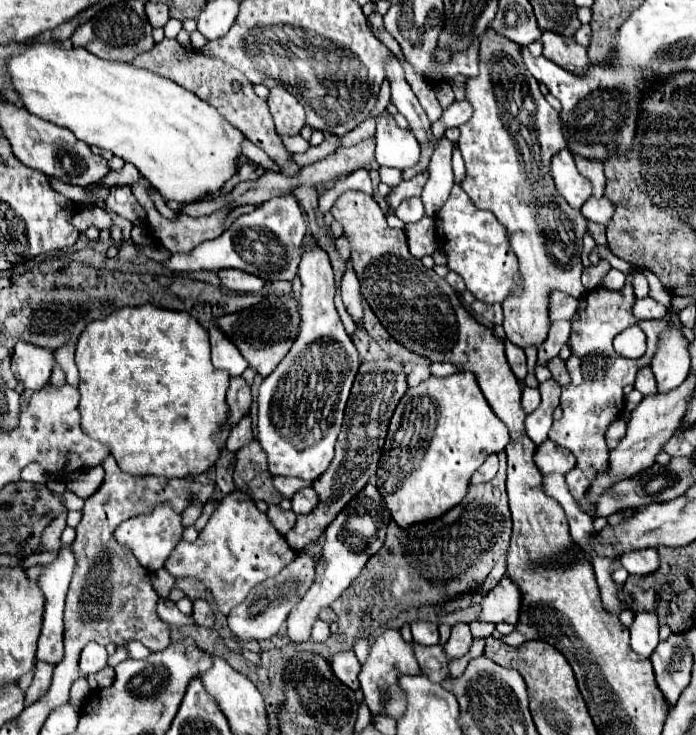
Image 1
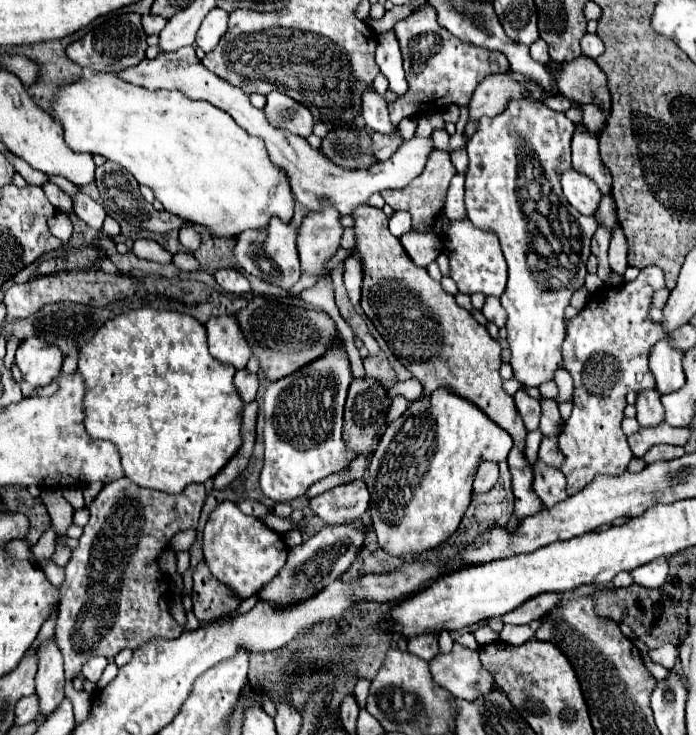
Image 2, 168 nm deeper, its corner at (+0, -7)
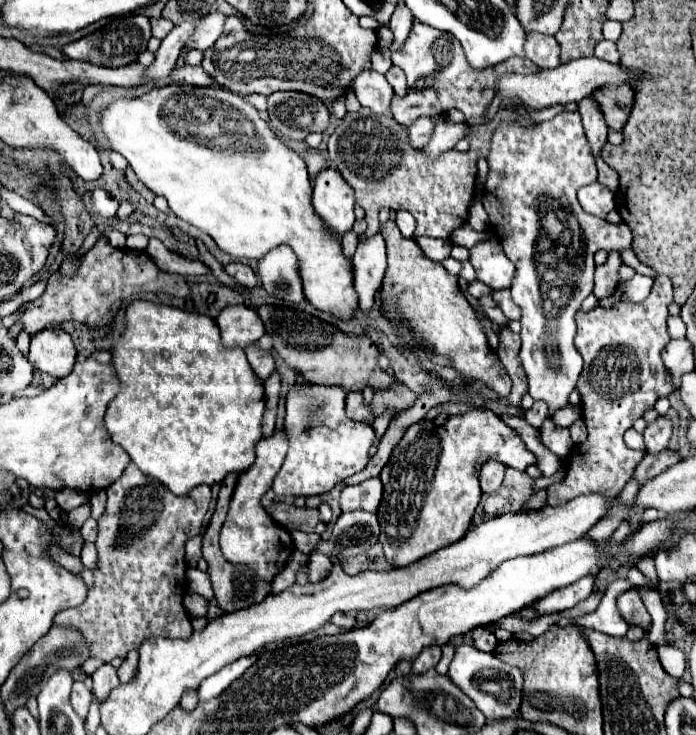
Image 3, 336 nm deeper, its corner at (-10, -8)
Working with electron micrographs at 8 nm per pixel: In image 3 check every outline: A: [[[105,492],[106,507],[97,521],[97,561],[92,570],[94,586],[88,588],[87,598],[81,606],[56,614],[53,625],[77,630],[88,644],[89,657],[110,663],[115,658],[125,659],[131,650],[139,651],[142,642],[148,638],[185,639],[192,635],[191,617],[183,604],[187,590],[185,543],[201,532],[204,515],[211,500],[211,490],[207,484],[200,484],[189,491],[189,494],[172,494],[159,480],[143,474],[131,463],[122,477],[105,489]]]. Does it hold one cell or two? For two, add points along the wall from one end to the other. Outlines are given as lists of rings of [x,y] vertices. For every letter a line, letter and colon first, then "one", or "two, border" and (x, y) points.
A: one

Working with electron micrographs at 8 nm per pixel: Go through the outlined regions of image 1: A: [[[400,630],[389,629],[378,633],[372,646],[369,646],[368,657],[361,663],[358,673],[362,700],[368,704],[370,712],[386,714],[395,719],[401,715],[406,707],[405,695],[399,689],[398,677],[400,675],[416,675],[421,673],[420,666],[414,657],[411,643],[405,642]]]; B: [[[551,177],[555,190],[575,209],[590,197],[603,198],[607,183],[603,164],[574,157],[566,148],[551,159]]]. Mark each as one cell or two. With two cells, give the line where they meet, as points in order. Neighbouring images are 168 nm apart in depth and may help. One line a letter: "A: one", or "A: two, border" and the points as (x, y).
A: one
B: two, border (575, 157), (574, 163), (577, 170), (589, 182), (591, 196)

